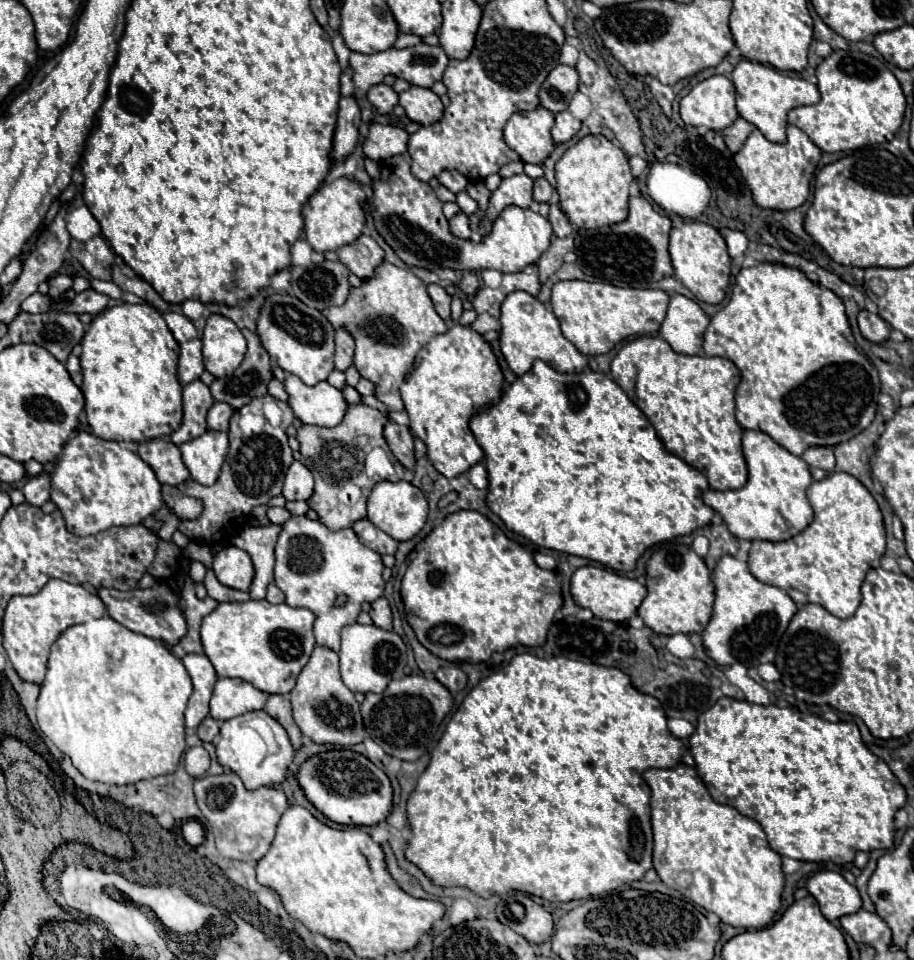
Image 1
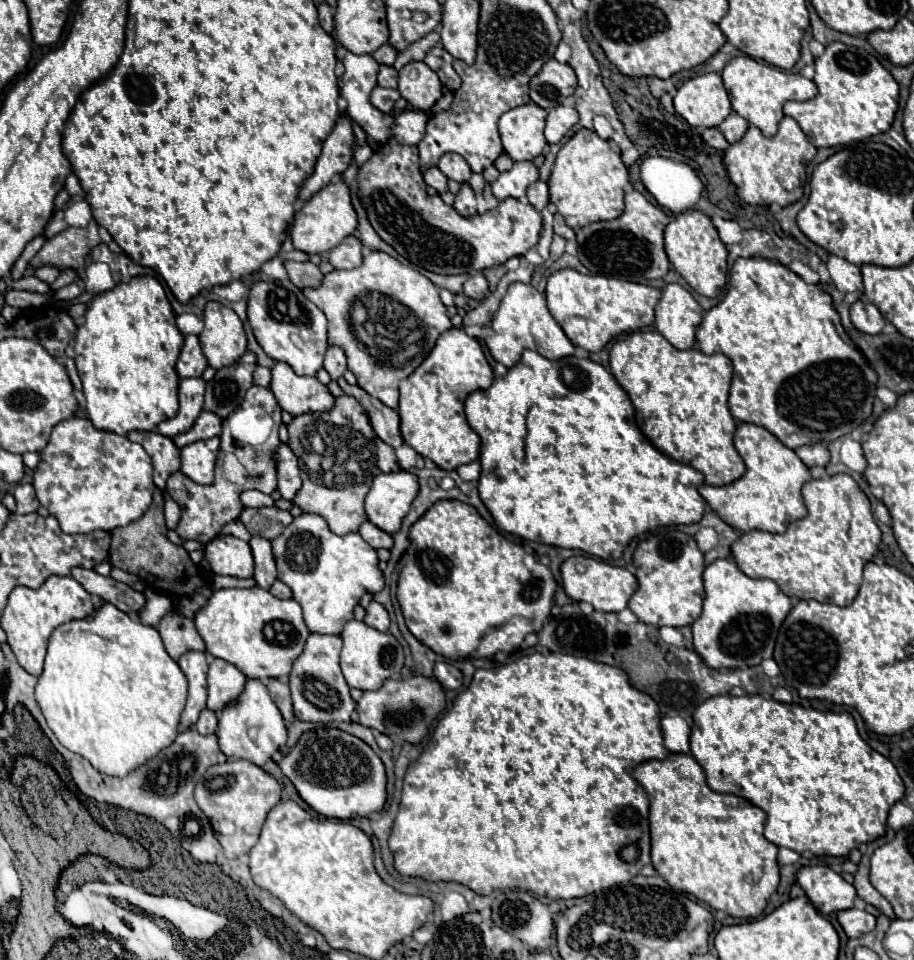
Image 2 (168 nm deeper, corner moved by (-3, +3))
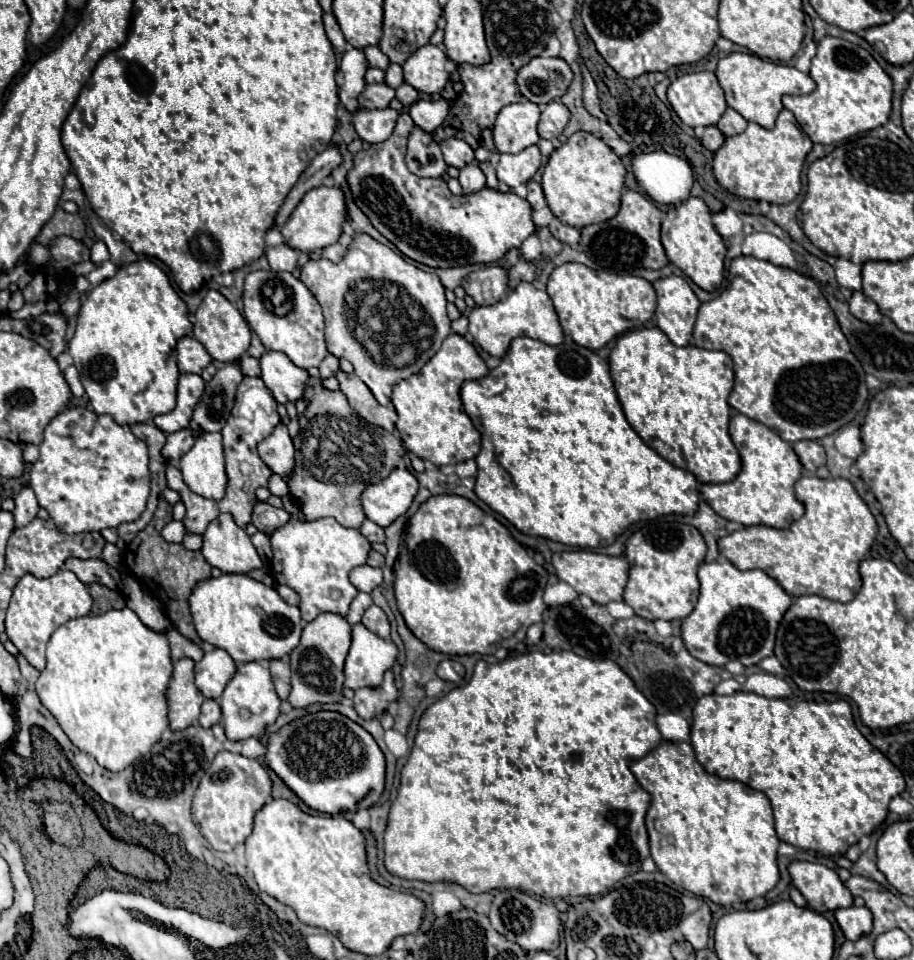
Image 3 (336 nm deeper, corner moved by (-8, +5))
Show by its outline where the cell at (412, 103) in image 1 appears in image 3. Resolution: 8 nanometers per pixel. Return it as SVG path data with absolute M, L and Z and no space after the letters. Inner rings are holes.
M423 46L415 54L407 58L403 64L403 74L405 82L411 84L417 92L425 94L435 94L445 88L449 82L449 70L447 66L447 56L439 46Z

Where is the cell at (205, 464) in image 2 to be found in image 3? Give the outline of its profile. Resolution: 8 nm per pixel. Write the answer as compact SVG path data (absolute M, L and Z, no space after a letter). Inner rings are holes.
M203 434L179 460L185 484L199 496L219 500L225 494L225 460L221 434Z

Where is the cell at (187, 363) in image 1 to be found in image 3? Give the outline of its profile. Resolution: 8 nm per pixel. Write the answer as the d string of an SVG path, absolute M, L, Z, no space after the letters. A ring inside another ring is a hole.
M181 338L177 342L177 366L179 372L191 372L191 374L201 374L203 368L211 362L209 352L199 344L195 338Z

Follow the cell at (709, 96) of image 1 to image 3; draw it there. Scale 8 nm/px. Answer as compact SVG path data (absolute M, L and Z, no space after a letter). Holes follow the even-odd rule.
M693 72L671 82L667 98L675 114L691 128L717 124L727 110L725 92L715 72Z

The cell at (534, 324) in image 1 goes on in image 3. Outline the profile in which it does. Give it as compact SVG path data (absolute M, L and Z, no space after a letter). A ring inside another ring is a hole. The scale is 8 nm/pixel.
M521 282L503 302L493 306L475 306L469 314L469 334L485 352L497 358L503 358L511 346L511 340L519 336L531 336L533 340L541 340L549 346L561 344L565 336L549 294L529 282Z

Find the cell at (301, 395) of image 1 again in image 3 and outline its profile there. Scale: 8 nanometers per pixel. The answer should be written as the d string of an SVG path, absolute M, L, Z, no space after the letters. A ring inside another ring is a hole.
M267 352L261 356L261 378L279 404L303 398L309 384L307 370L295 366L283 352Z

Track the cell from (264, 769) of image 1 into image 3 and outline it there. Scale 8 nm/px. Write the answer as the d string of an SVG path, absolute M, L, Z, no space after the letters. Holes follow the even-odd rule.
M259 662L237 666L237 674L227 684L225 692L219 698L219 704L223 710L223 728L231 742L239 742L239 740L247 740L247 738L259 740L265 734L265 730L271 724L275 724L275 720L281 714L281 710L279 710L281 700L273 688L269 668Z

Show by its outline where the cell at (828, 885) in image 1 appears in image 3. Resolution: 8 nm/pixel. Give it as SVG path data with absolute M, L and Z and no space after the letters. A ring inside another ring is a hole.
M793 860L789 864L789 872L793 884L801 890L815 912L847 908L853 904L853 894L841 882L835 870L823 864Z

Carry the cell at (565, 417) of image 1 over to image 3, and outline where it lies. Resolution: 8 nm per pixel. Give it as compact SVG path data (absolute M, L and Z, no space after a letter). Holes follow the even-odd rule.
M527 336L515 338L511 342L509 352L501 358L501 364L497 368L493 368L485 378L471 380L461 386L461 400L463 400L465 412L469 414L469 418L473 420L475 428L481 434L481 452L475 458L477 466L479 466L475 494L491 510L495 510L497 514L507 518L523 534L541 536L541 538L561 542L567 546L577 546L577 548L605 548L605 546L611 546L617 540L617 536L621 536L635 522L655 520L665 514L693 516L699 508L699 490L697 490L699 480L695 478L695 474L691 474L689 470L677 468L675 464L665 460L661 454L657 454L653 448L649 448L639 438L639 434L629 426L629 422L623 414L623 408L619 404L617 392L615 392L615 386L611 380L609 364L603 358L599 358L593 350L575 344L571 338L565 338L565 342L559 346L549 346L549 344L543 344L543 342L527 338Z

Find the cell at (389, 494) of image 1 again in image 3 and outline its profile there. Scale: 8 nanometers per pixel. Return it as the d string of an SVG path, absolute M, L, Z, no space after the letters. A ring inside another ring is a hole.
M395 468L381 484L373 484L361 494L365 516L381 528L387 528L409 510L417 488L419 484L407 468Z

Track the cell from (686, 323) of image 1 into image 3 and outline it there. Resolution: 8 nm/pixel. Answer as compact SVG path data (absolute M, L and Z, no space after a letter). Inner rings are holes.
M681 276L661 278L653 286L657 292L657 326L675 346L687 346L693 338L693 326L701 306L699 298Z

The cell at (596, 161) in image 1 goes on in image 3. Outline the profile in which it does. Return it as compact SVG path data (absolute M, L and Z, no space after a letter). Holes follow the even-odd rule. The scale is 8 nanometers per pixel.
M575 132L561 148L551 152L541 184L551 212L563 224L583 228L587 224L611 220L619 212L625 174L627 170L621 158L601 140L601 136L591 132Z

